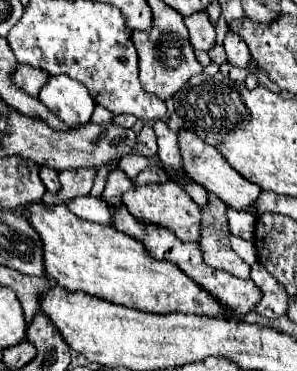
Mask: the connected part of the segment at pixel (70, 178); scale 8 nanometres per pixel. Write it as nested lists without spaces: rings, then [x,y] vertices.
[[[77,168],[77,170],[63,170],[61,172],[61,190],[57,194],[45,194],[41,202],[45,204],[63,204],[71,198],[85,196],[93,188],[93,178],[97,170]]]

